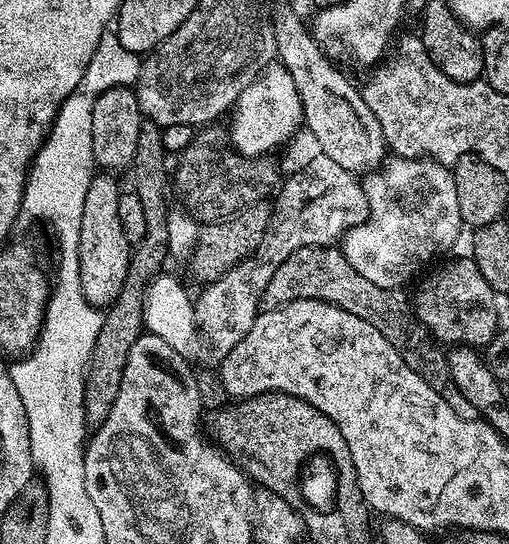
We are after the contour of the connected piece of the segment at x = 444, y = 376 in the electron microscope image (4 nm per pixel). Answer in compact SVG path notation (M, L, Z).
M304 245L299 251L287 255L283 263L279 263L275 275L271 275L271 283L267 283L261 296L261 309L278 309L280 305L299 299L319 299L343 311L351 311L351 315L359 315L359 319L371 323L371 327L375 327L375 331L379 331L379 335L383 335L383 339L387 339L387 343L391 343L391 347L399 351L407 367L411 367L443 399L447 399L451 411L455 411L459 419L481 420L481 413L475 411L475 406L467 403L463 391L455 387L442 346L433 339L429 339L425 345L427 330L417 318L409 293L405 294L401 289L379 287L376 283L363 279L363 275L359 275L359 271L355 271L355 267L347 263L345 254L340 248L328 245Z

